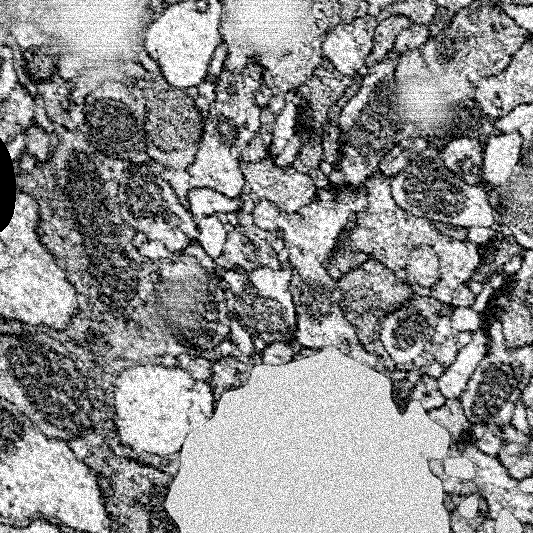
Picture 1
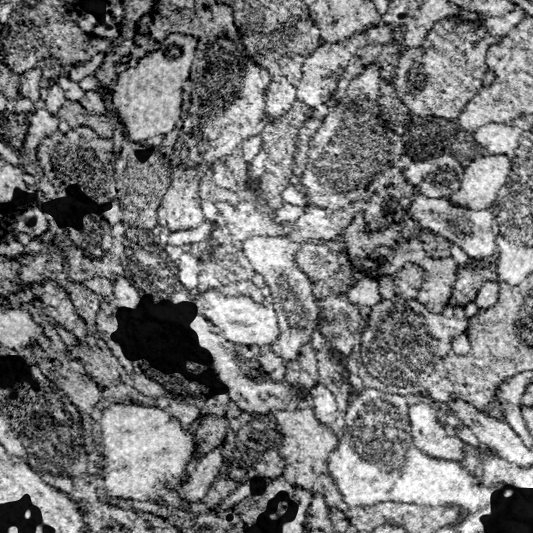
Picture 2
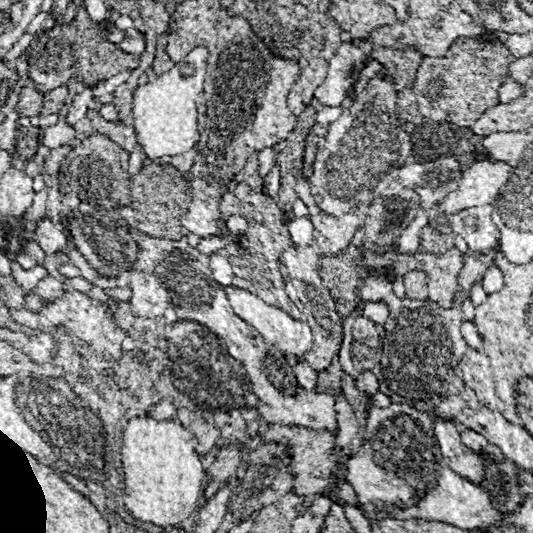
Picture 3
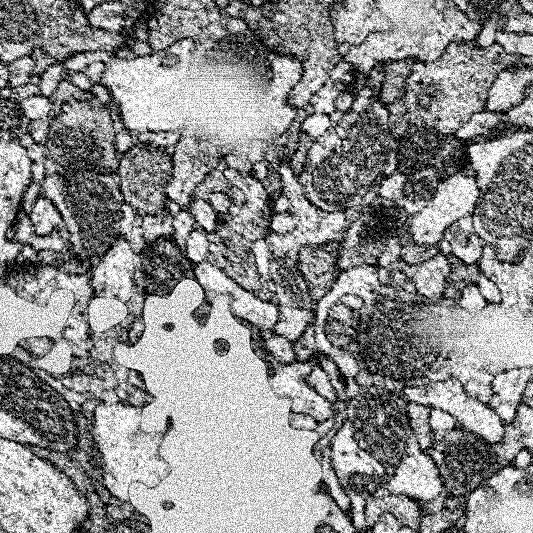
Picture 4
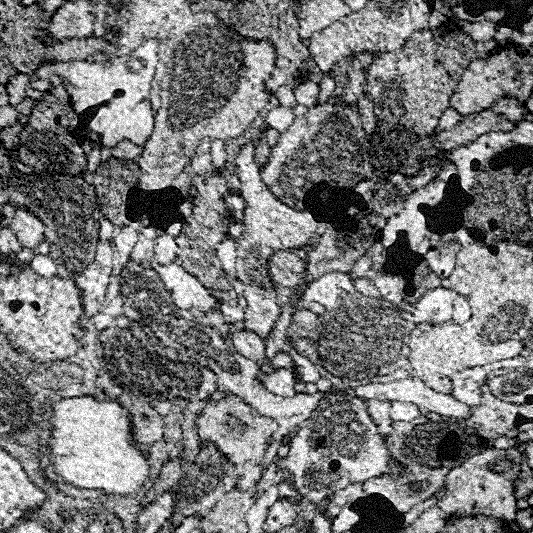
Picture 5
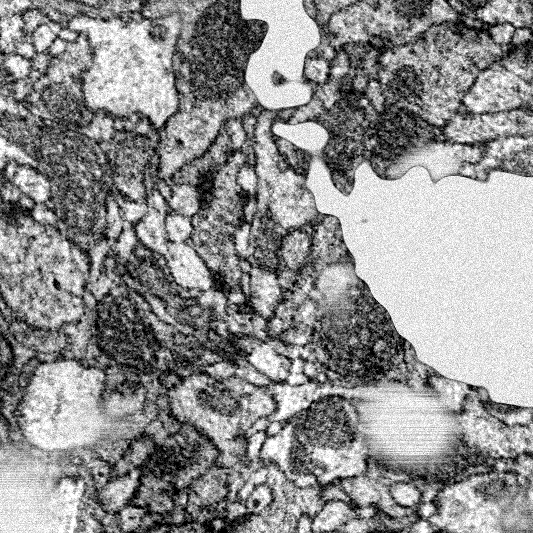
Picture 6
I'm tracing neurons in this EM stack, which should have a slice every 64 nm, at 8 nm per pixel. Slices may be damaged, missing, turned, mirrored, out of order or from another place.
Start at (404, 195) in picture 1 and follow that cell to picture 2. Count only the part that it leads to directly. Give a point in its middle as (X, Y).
(472, 230)

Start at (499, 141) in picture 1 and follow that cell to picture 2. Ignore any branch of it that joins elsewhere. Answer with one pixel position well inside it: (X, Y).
(482, 180)

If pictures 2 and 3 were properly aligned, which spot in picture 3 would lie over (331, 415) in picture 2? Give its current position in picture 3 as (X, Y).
(357, 427)

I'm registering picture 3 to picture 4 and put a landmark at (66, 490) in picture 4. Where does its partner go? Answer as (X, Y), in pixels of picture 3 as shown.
(78, 510)

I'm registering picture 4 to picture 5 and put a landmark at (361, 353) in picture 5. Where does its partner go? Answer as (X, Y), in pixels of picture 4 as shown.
(396, 350)

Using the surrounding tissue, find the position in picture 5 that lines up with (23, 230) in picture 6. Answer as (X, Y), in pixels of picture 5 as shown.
(18, 283)

